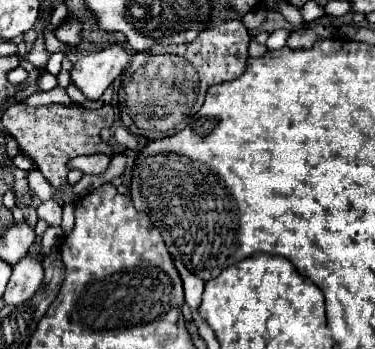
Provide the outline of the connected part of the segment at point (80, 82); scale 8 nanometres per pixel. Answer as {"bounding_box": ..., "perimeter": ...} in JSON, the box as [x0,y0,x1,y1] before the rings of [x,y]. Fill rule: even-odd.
{"bounding_box":[71,44,131,100],"perimeter":[[[113,44],[105,50],[93,52],[91,56],[83,56],[73,64],[71,80],[77,84],[83,94],[91,100],[99,100],[105,88],[125,72],[131,62],[131,52],[121,44]]]}

